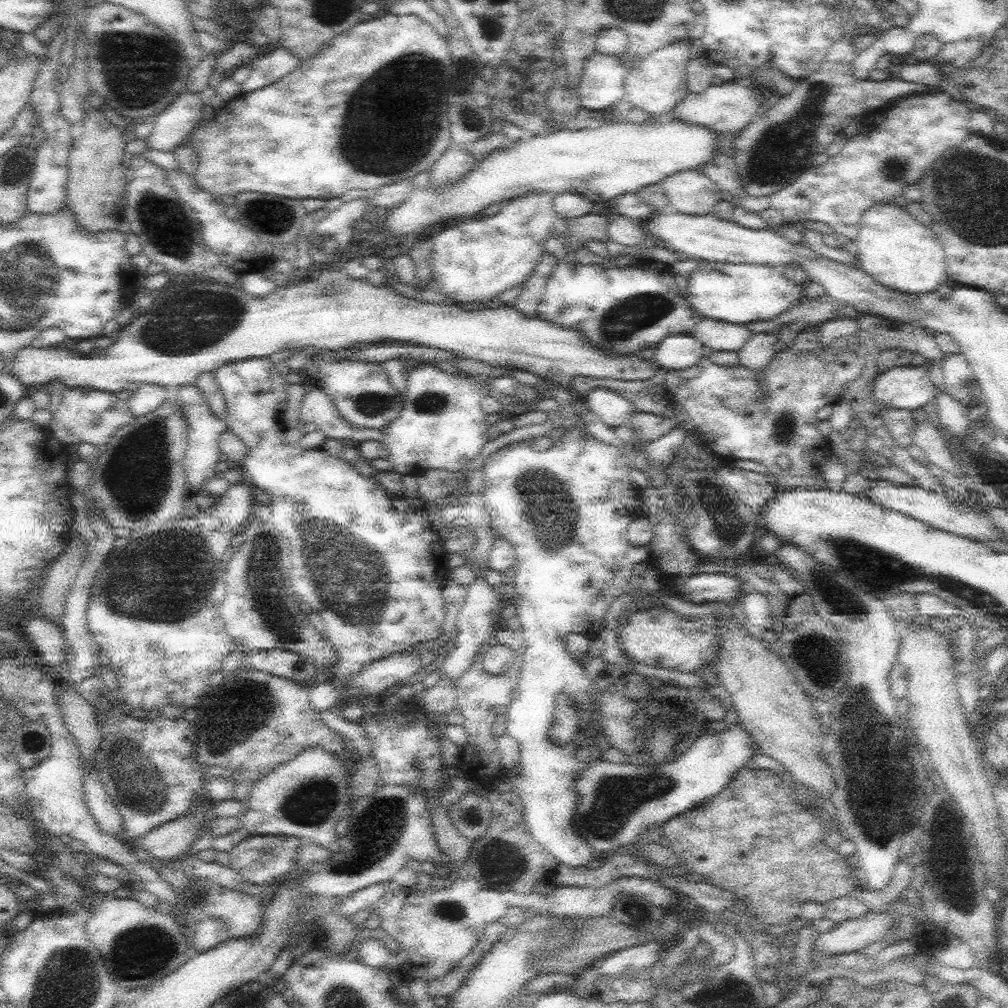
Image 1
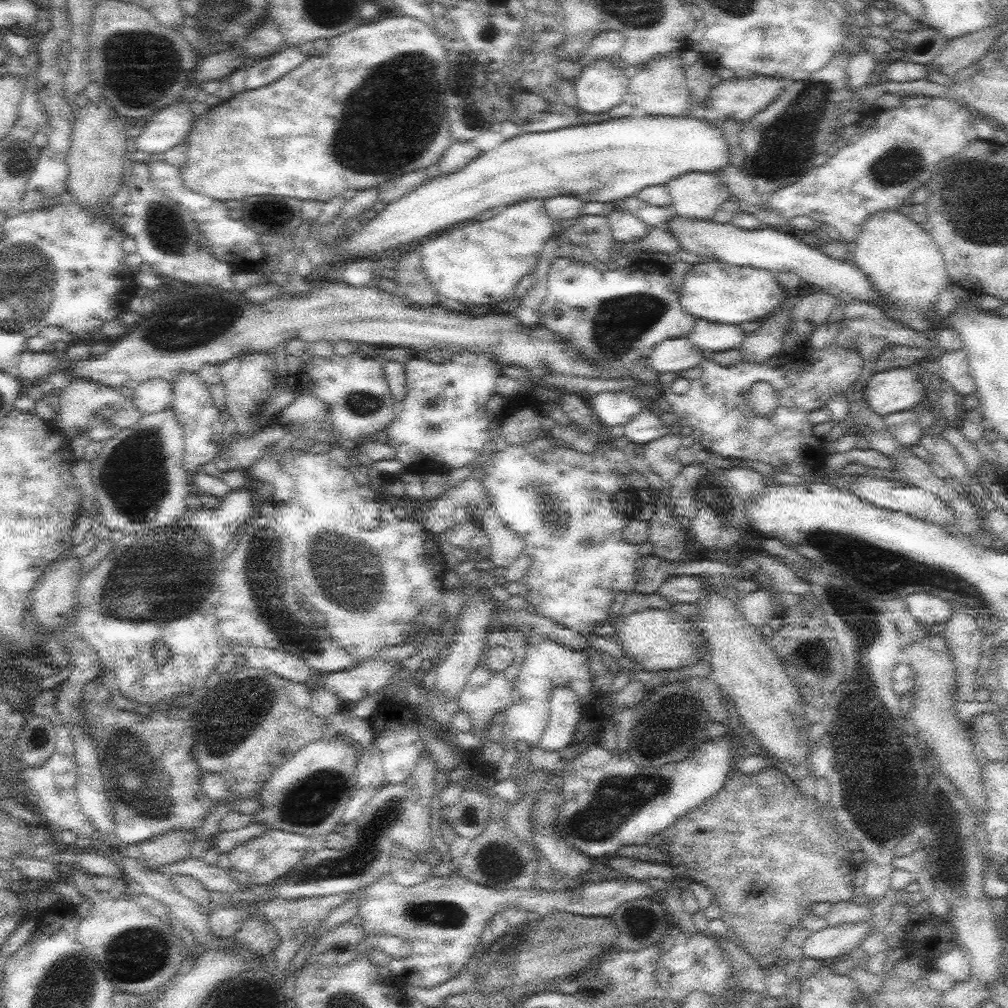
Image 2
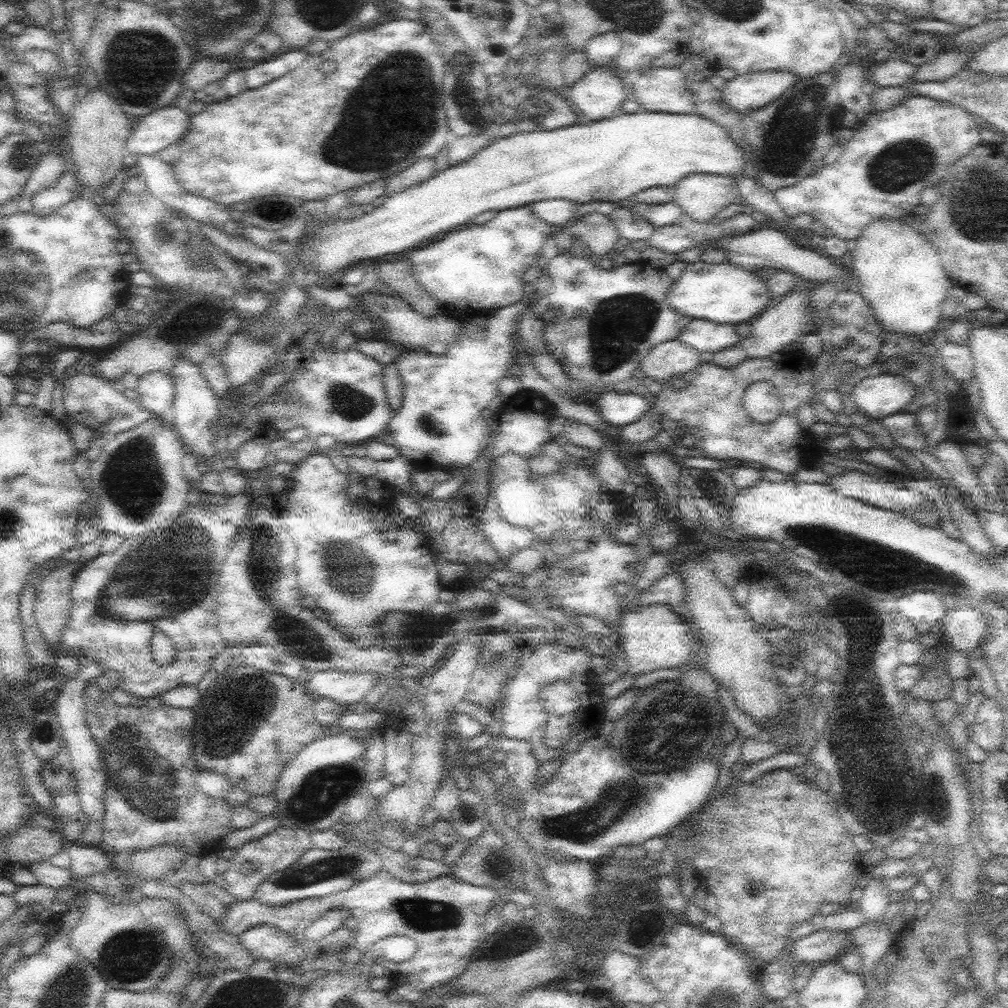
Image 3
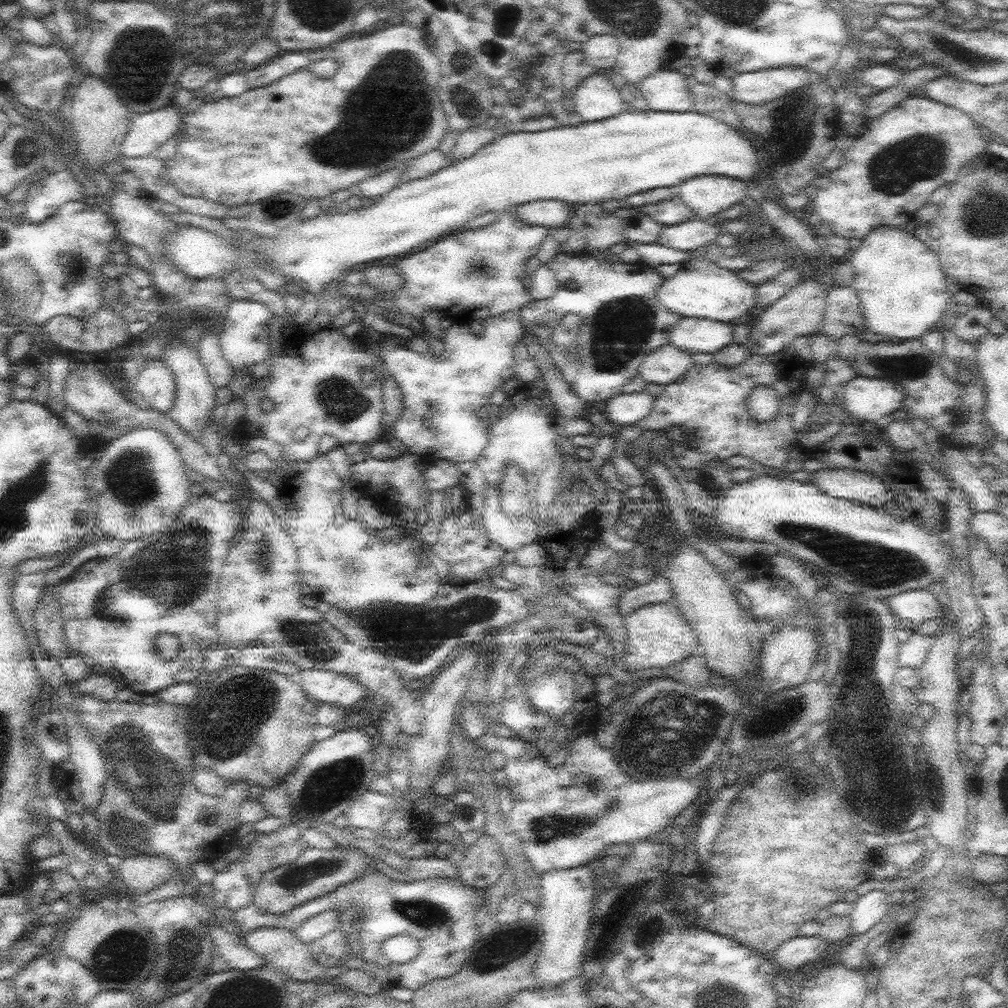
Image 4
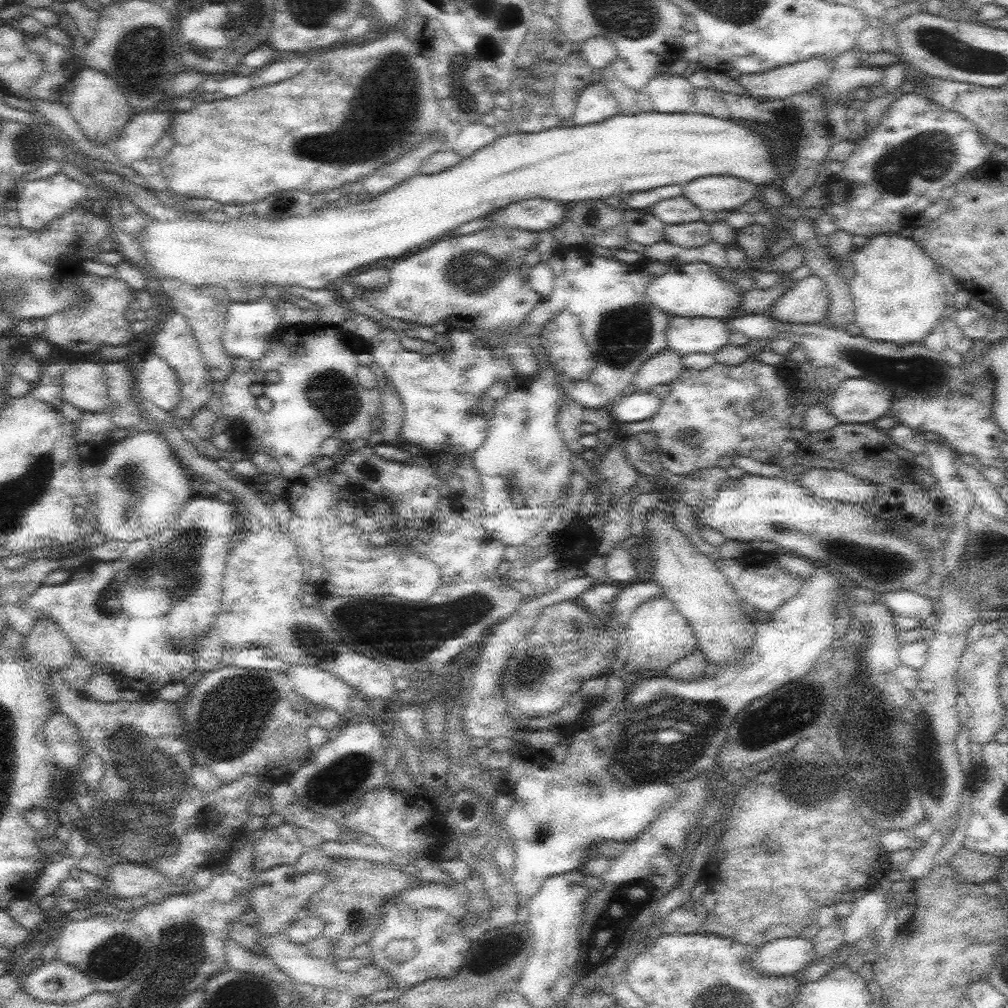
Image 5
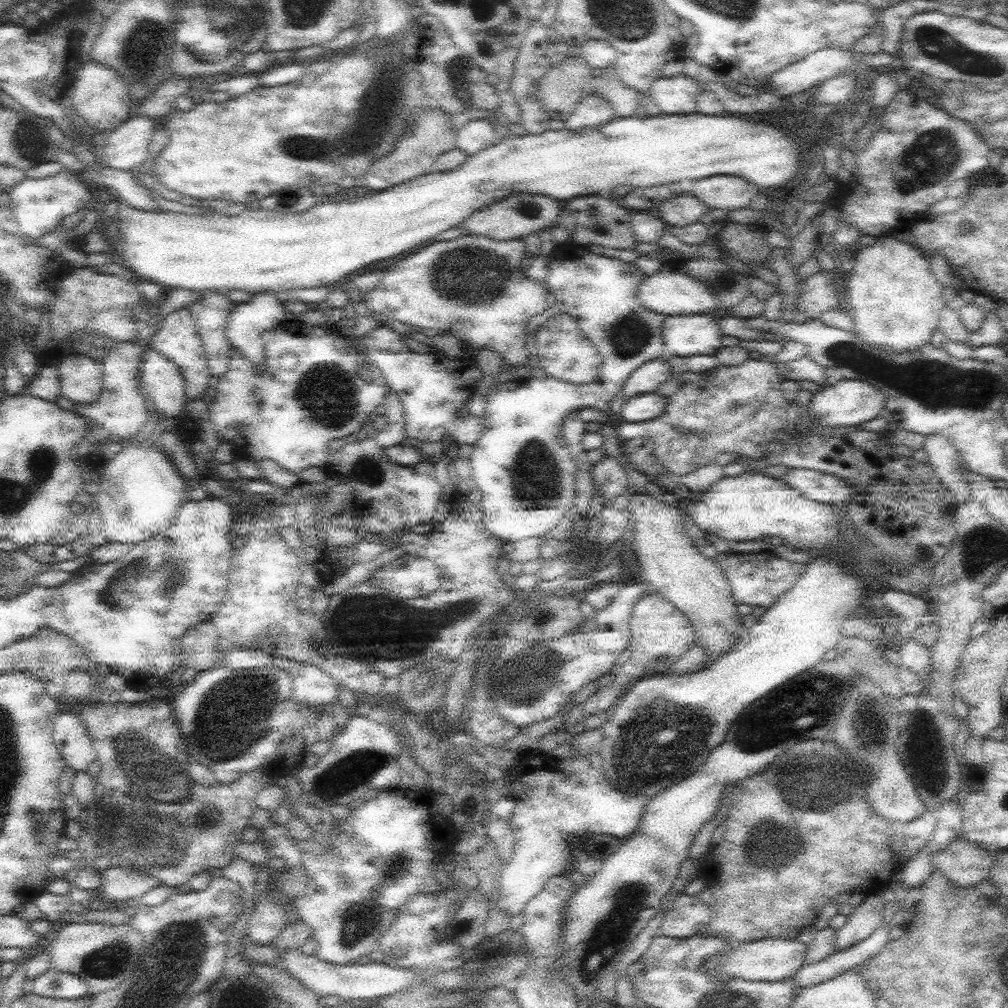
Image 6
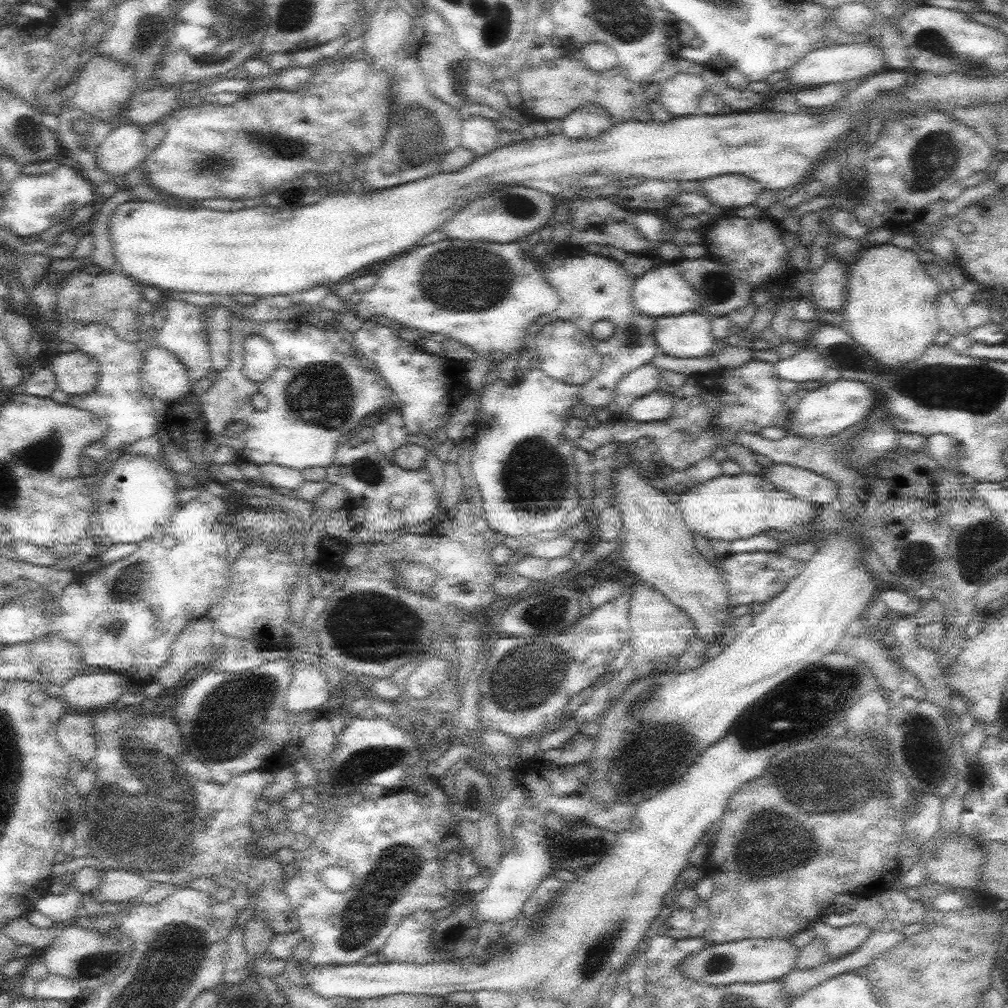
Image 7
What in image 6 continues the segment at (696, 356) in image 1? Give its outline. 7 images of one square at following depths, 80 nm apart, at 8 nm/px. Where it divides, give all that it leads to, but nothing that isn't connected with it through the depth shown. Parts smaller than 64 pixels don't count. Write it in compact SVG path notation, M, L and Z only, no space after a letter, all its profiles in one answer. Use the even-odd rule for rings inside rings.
M660 356L649 360L637 368L626 381L621 392L624 394L624 404L632 397L655 391L664 381L675 376L671 364Z

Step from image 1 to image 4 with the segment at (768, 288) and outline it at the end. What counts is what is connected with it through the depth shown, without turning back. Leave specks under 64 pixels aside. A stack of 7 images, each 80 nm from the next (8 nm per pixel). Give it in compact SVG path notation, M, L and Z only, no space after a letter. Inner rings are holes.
M708 257L696 258L684 264L683 268L673 278L664 278L660 285L656 298L662 306L666 306L670 312L683 318L710 319L720 322L737 323L748 320L757 312L756 288L748 284L738 274L738 271L726 270L718 264L714 264Z

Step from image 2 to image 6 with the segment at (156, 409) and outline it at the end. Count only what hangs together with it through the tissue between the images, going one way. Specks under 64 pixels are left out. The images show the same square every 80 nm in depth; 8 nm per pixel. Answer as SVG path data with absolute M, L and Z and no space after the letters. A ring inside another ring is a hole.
M147 347L145 357L143 358L142 369L144 369L144 378L140 377L141 390L146 393L146 396L150 396L150 398L152 398L152 403L154 402L154 396L156 396L156 402L154 402L154 405L156 404L158 411L160 412L160 410L162 410L164 417L171 418L178 418L178 416L180 416L182 413L185 413L187 407L187 401L185 397L186 383L184 375L176 366L176 363L172 362L172 360L164 356L164 354L160 354Z

